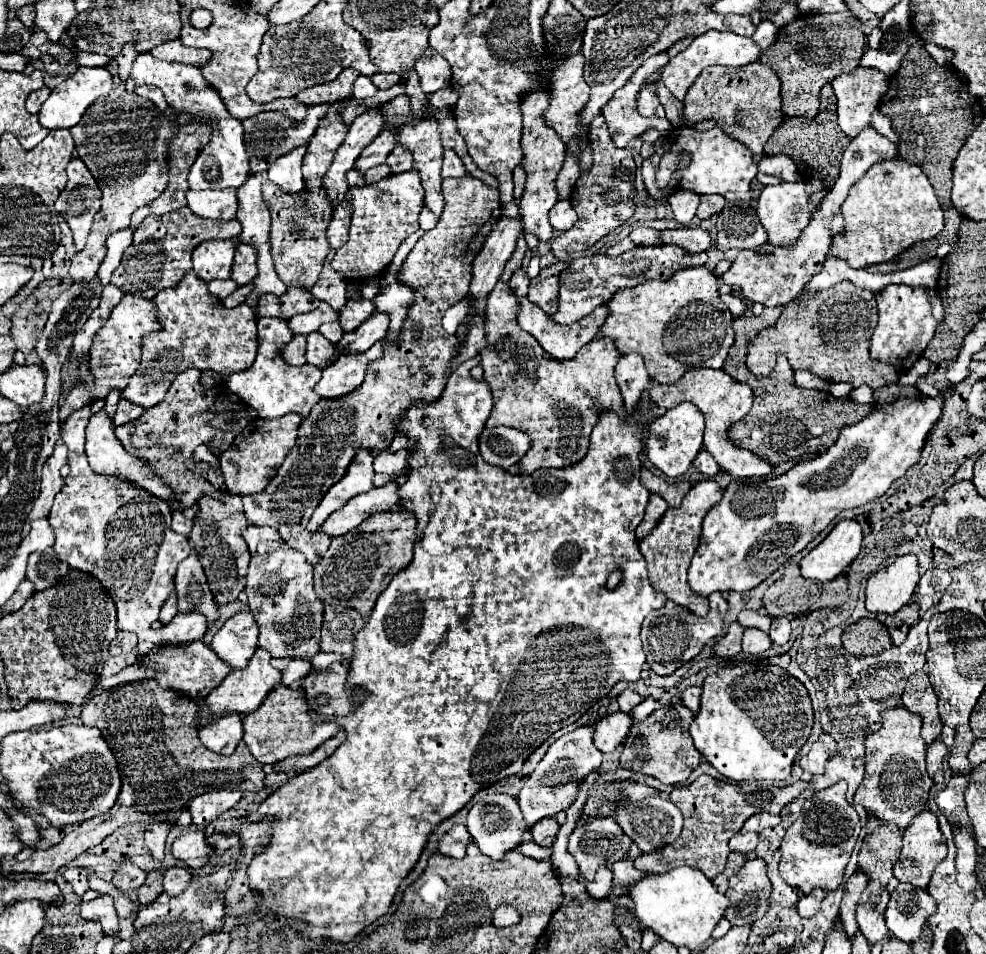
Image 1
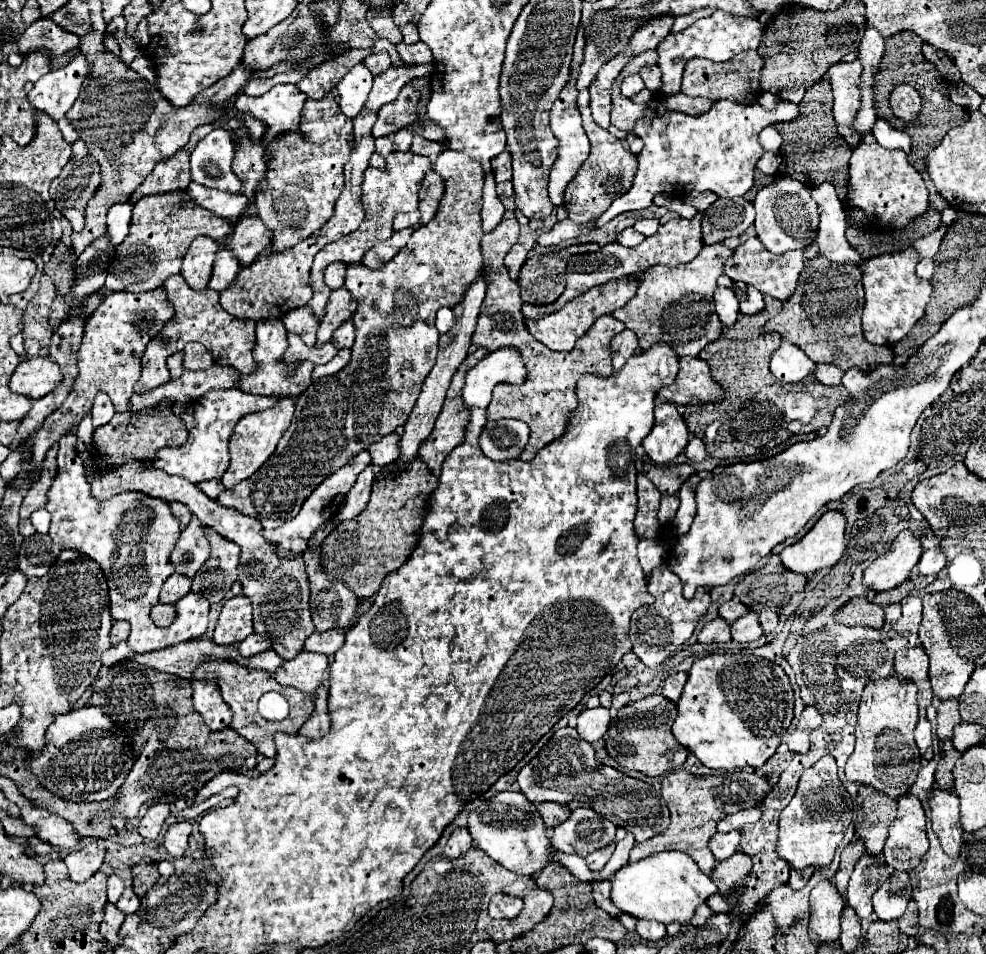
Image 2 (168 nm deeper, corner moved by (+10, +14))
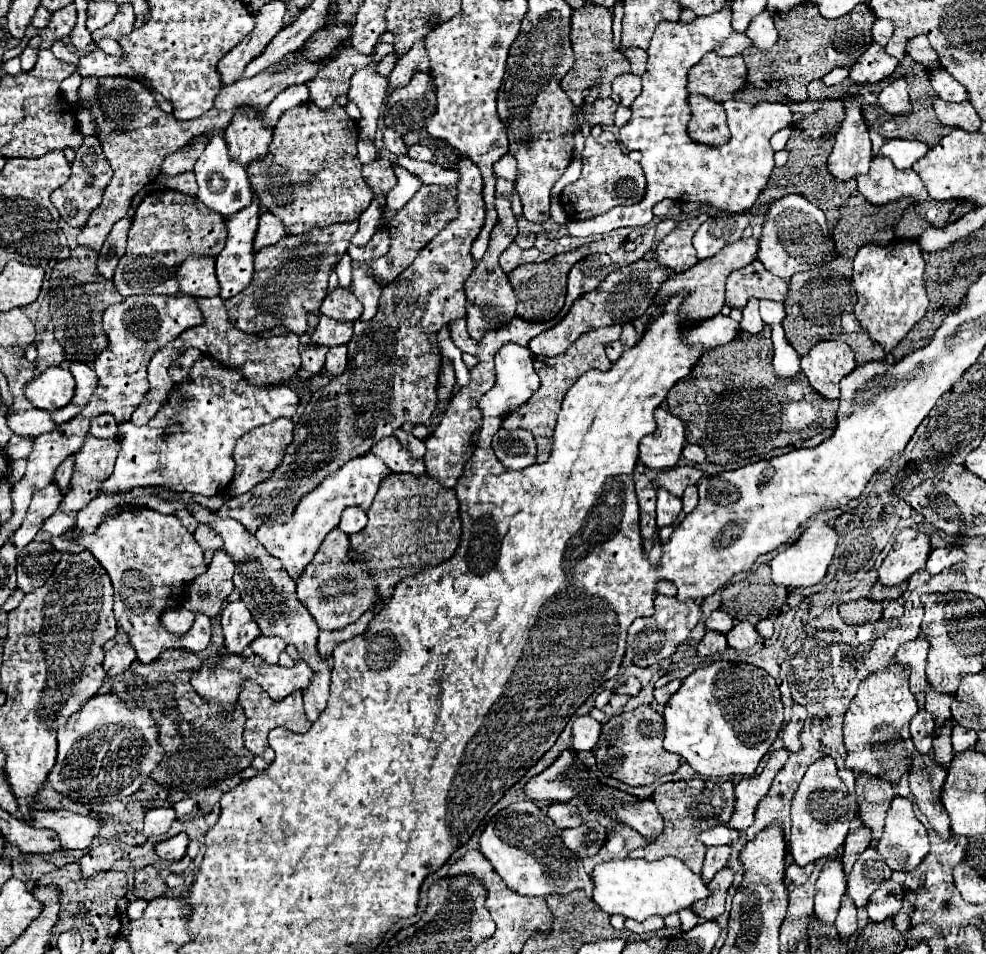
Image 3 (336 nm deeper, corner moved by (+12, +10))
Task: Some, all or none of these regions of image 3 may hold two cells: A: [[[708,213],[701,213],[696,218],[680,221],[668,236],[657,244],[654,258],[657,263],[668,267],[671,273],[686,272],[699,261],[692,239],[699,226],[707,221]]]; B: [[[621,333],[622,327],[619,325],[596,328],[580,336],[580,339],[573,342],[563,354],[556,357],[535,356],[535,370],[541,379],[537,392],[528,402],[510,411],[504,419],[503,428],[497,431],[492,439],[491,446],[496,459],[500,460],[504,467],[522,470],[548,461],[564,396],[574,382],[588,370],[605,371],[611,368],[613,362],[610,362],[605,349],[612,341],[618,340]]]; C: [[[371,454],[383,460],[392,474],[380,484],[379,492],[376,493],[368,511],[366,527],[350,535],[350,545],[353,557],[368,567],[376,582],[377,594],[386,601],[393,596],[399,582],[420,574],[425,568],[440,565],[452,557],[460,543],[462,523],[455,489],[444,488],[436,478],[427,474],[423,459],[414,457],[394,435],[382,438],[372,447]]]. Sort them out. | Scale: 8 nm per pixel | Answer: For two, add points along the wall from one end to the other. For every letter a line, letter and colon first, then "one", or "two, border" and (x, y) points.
A: one
B: two, border (503, 428), (526, 429), (534, 438), (537, 449), (537, 462)
C: two, border (392, 473), (409, 473), (425, 473)

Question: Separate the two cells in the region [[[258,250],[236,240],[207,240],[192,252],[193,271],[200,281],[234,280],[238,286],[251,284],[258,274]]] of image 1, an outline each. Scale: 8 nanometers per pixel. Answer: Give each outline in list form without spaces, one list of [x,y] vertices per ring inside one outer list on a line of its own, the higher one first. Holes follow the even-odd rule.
[[[207,240],[192,252],[193,271],[200,281],[231,279],[236,240]]]
[[[236,242],[235,256],[231,270],[231,280],[238,286],[251,284],[258,274],[258,250],[248,243]]]

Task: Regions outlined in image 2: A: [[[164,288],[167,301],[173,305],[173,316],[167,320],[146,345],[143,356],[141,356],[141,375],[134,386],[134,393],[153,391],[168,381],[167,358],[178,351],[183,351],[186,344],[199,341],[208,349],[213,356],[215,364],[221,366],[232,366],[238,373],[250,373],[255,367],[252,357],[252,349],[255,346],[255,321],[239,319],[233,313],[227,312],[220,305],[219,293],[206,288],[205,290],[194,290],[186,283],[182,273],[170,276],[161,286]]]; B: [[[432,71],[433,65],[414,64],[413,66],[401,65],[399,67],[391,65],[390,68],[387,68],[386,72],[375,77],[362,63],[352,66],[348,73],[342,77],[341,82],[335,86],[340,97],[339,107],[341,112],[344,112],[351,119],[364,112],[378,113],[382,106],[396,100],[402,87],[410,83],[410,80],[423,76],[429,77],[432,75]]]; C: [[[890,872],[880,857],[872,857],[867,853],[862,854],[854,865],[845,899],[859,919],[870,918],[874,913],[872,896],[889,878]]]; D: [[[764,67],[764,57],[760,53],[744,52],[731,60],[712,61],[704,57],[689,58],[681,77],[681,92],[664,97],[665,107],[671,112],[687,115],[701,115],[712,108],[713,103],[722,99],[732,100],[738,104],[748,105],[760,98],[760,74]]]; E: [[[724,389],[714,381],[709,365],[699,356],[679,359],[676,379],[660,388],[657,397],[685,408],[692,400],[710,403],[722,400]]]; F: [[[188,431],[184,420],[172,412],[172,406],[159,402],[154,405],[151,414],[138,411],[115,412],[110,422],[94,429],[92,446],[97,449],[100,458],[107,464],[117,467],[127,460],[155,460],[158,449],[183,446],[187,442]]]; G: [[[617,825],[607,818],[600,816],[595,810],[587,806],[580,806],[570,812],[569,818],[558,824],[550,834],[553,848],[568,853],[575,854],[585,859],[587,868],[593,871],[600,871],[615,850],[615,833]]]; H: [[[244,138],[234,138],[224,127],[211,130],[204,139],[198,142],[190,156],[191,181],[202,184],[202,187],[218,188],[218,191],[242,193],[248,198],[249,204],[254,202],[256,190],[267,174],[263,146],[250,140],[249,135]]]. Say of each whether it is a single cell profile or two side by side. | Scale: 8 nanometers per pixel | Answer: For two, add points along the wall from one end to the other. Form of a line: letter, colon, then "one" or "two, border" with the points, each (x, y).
A: one
B: two, border (374, 76), (365, 102), (360, 108), (361, 112)
C: one
D: two, border (681, 92), (690, 96), (701, 95), (708, 97), (713, 102)
E: one
F: one
G: two, border (614, 843), (611, 842), (604, 847), (595, 849), (585, 859)
H: two, border (236, 138), (231, 169), (240, 181), (241, 192)

